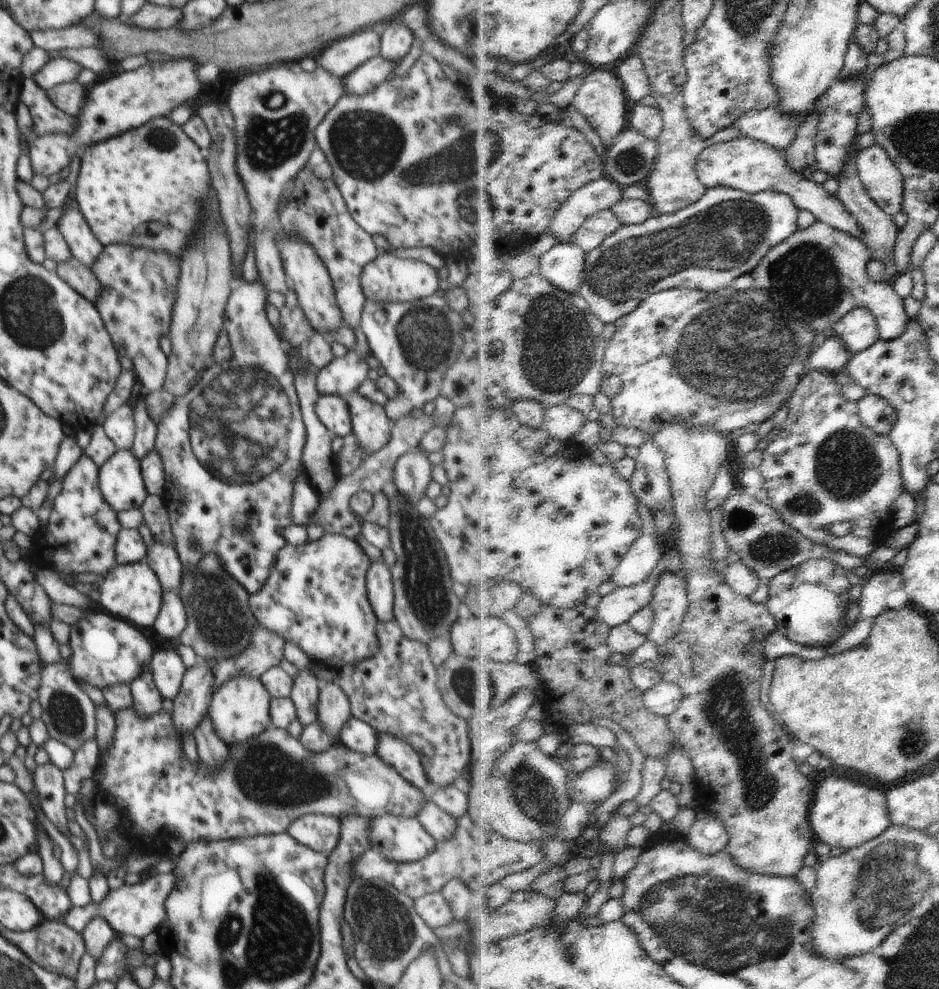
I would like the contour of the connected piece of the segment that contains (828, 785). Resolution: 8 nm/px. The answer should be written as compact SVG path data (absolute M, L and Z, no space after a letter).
M822 774L816 791L816 802L812 805L812 828L819 842L849 851L878 838L892 825L886 790L872 788L868 784L856 784L854 780L833 774Z

